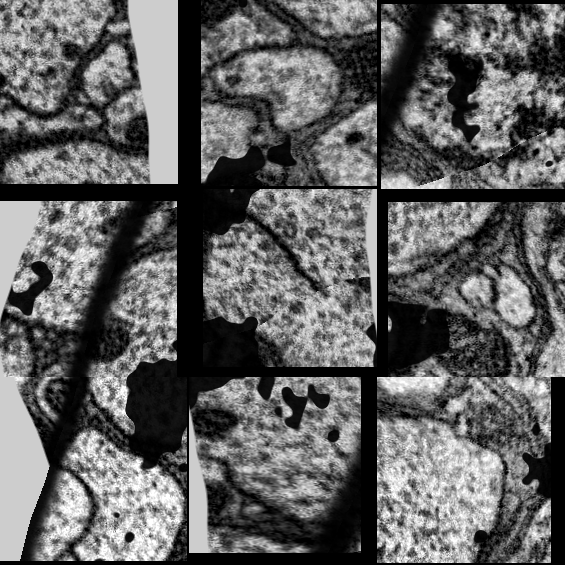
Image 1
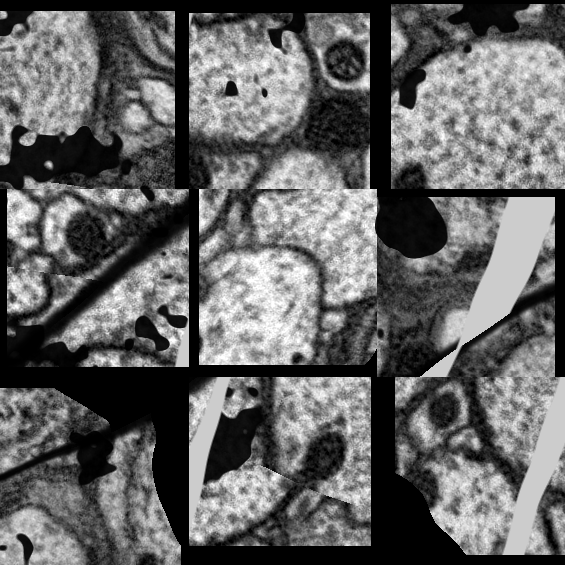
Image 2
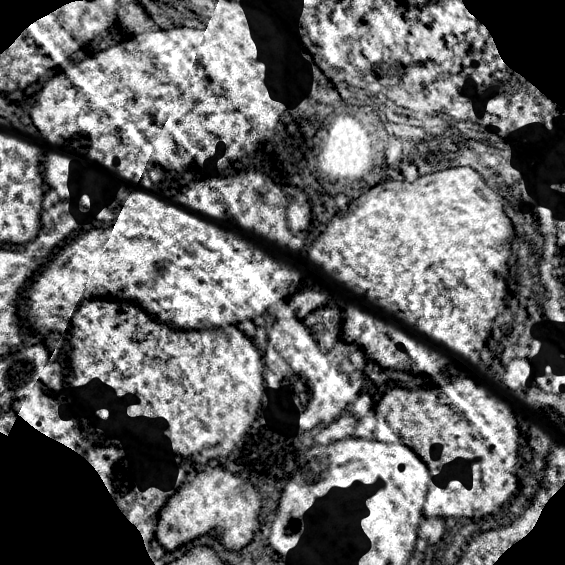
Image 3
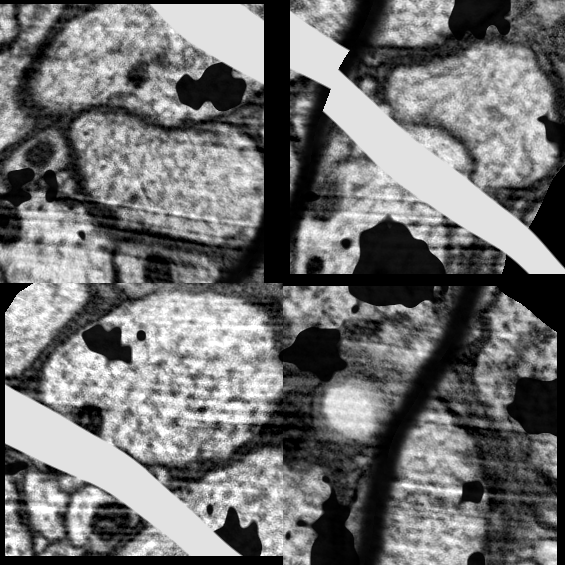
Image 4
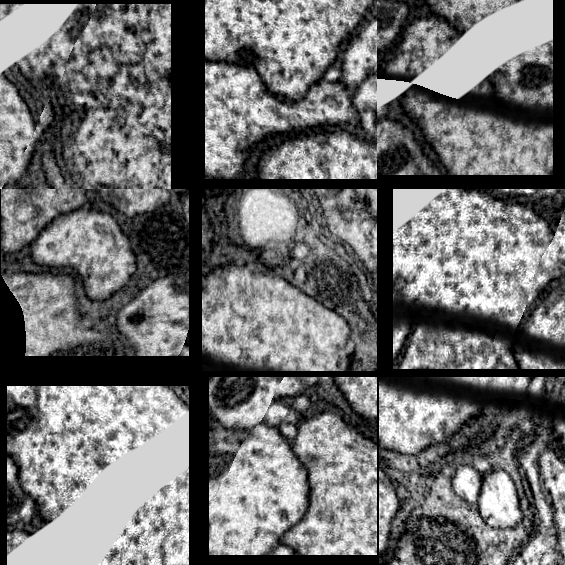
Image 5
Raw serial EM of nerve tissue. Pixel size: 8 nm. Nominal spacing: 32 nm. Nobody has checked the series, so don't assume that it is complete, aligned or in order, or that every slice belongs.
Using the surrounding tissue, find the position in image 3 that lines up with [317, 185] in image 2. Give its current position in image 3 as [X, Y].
[229, 513]

